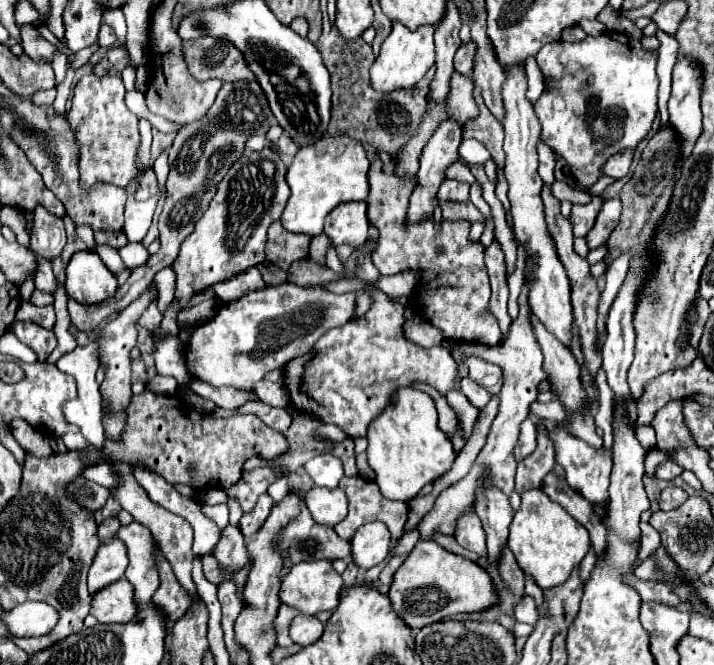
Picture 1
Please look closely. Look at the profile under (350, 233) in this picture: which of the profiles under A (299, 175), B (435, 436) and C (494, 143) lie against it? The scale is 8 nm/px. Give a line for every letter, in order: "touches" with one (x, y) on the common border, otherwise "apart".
A: touches (336, 206)
B: apart
C: apart

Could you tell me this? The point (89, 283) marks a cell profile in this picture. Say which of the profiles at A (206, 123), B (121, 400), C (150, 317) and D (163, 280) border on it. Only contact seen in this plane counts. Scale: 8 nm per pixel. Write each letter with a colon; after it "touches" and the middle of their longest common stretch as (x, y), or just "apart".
A: touches (92, 303)
B: apart
C: apart
D: apart

